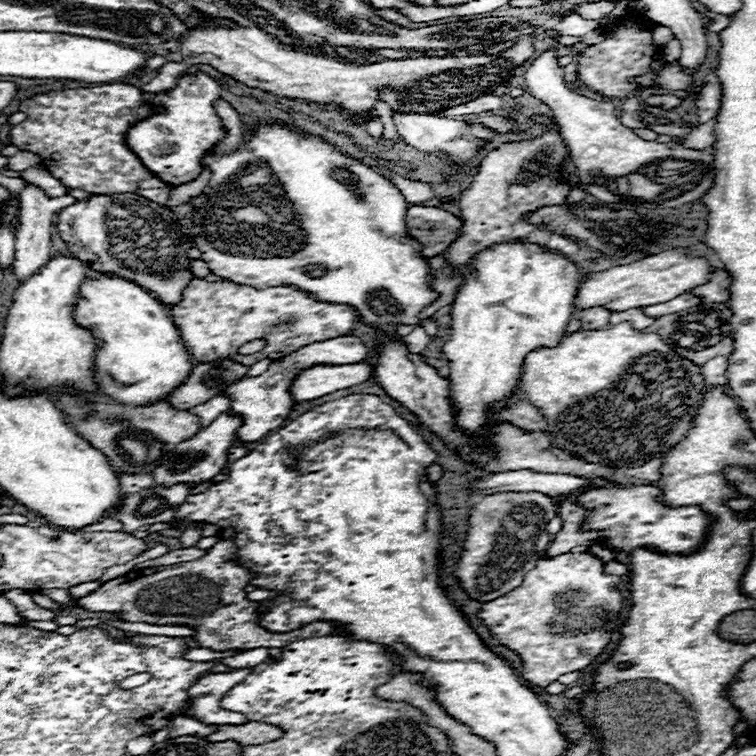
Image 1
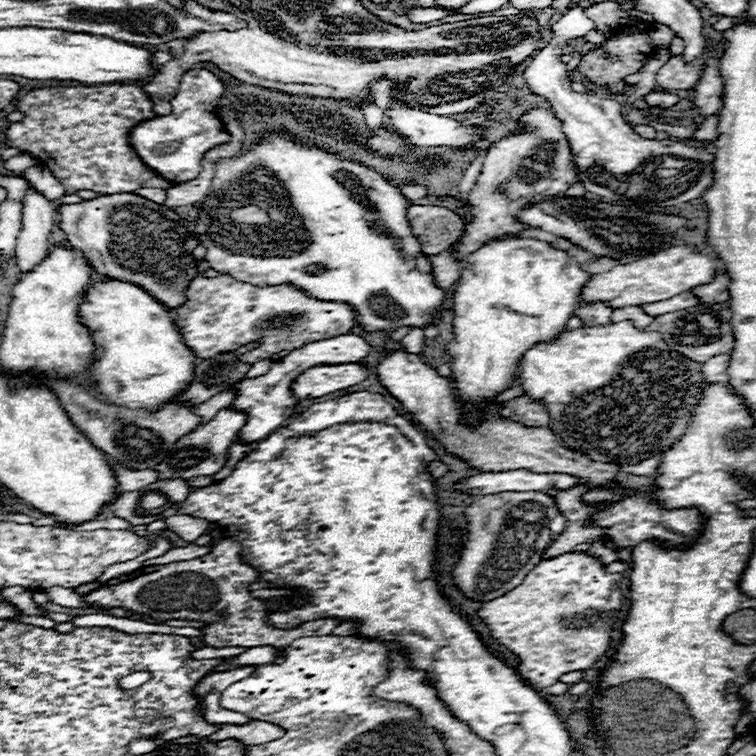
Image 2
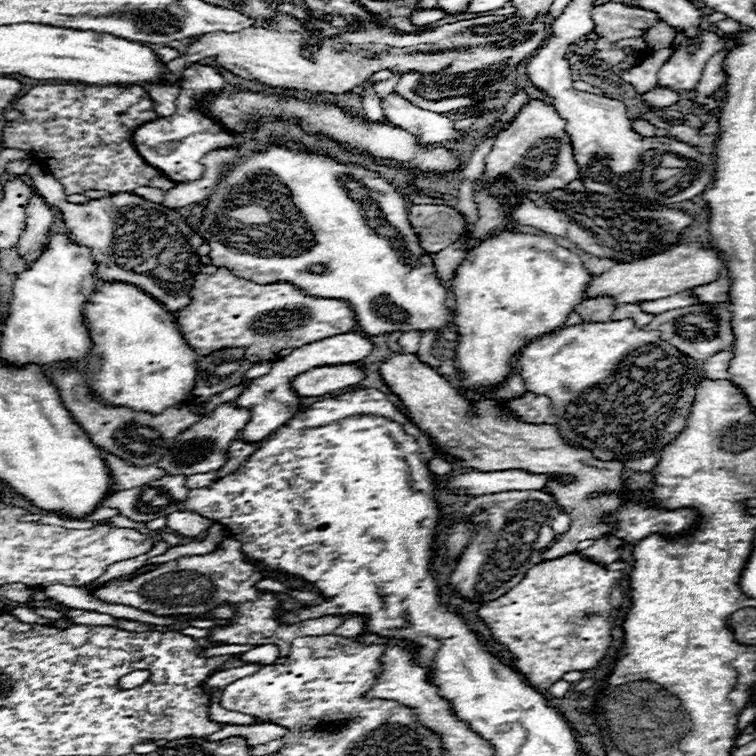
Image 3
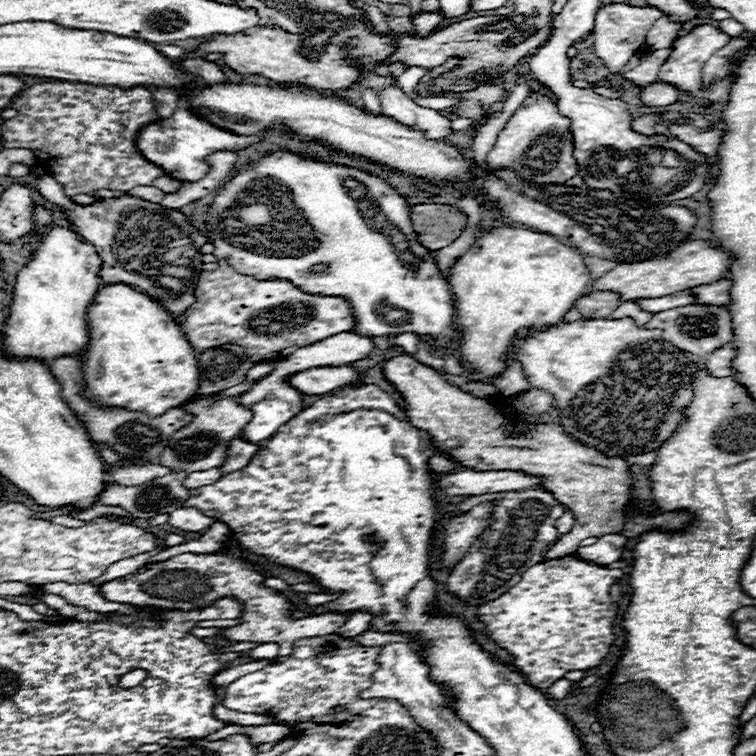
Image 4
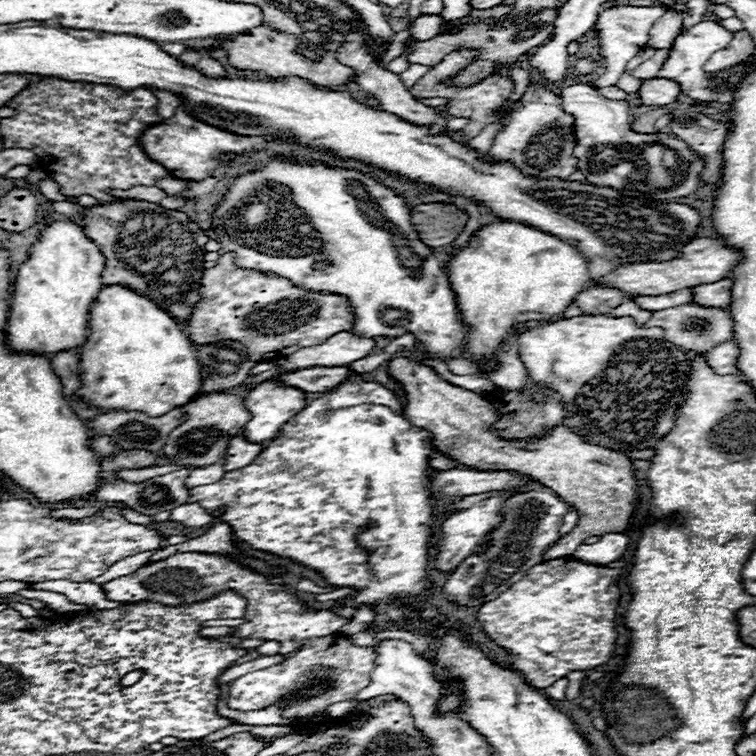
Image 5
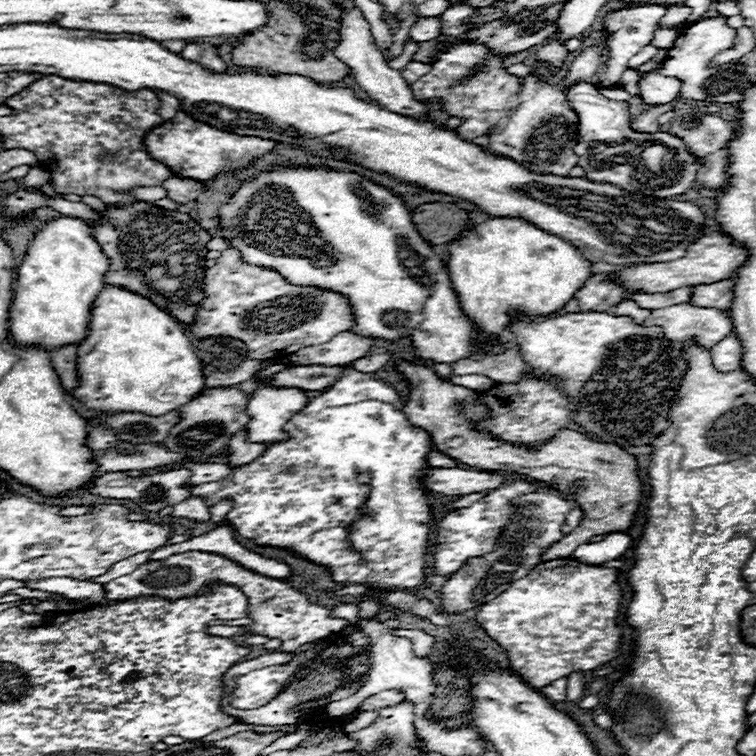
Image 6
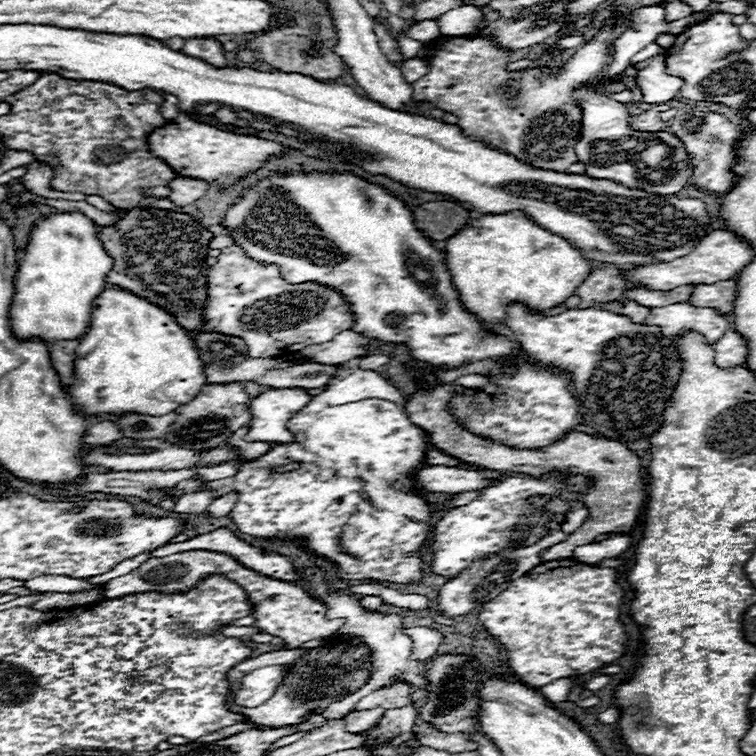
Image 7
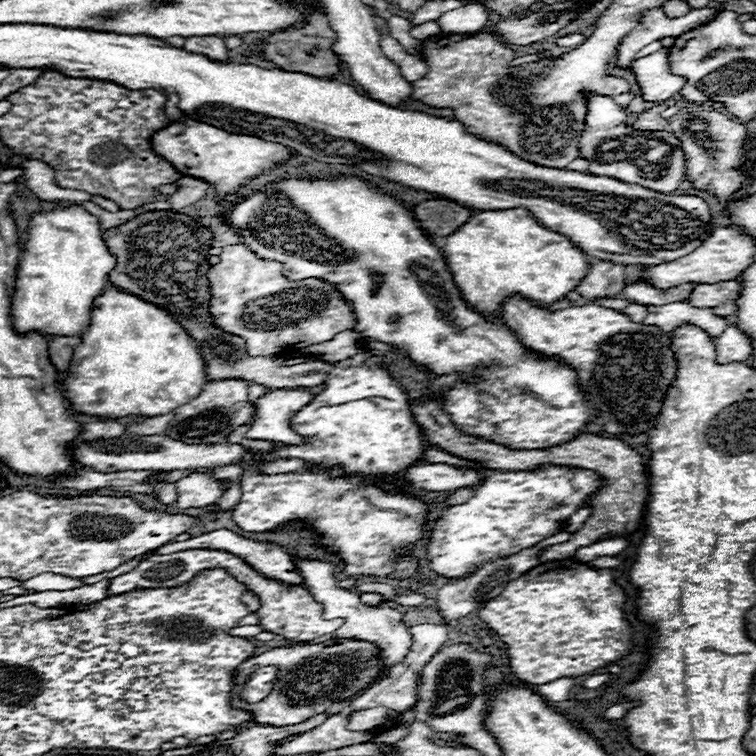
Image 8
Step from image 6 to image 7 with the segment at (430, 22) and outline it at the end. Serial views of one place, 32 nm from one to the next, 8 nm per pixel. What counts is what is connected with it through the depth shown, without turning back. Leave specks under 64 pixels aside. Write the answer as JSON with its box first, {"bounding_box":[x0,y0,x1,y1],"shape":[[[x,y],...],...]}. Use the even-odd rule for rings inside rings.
{"bounding_box":[407,20,440,42],"shape":[[[422,20],[422,22],[413,24],[407,35],[414,40],[420,40],[420,42],[430,42],[440,36],[440,30],[438,30],[436,20]]]}

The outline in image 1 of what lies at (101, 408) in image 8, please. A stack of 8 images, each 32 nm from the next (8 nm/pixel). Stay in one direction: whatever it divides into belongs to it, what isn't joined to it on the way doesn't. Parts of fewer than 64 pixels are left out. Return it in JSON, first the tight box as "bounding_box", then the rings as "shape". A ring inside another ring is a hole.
{"bounding_box":[72,274,192,406],"shape":[[[100,274],[96,278],[88,278],[80,286],[80,298],[76,300],[72,318],[78,326],[90,330],[96,338],[98,346],[98,362],[94,362],[94,378],[98,386],[104,390],[108,398],[112,398],[118,404],[128,404],[128,406],[140,406],[148,402],[158,402],[164,400],[184,378],[188,378],[192,370],[192,362],[188,358],[186,346],[180,342],[180,332],[176,330],[172,318],[166,314],[166,308],[162,302],[152,298],[150,292],[146,292],[142,286],[110,276],[110,274]]]}

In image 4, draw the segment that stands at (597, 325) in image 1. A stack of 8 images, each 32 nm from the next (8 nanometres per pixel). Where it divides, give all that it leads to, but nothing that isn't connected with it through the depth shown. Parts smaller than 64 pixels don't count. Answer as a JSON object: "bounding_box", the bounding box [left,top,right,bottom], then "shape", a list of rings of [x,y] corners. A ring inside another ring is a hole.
{"bounding_box":[576,292,620,318],"shape":[[[598,292],[590,296],[582,296],[576,302],[576,310],[582,314],[582,318],[608,318],[616,308],[620,306],[618,294],[612,292]]]}

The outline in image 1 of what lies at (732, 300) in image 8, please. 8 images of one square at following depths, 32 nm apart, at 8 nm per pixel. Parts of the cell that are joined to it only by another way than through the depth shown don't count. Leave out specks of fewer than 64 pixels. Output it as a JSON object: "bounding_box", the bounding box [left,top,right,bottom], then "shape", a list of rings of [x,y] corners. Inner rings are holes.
{"bounding_box":[690,270,732,304],"shape":[[[714,270],[708,284],[696,286],[690,292],[696,294],[698,298],[702,298],[706,304],[710,304],[710,302],[726,302],[730,298],[730,292],[728,292],[730,282],[732,282],[732,278],[730,278],[730,274],[726,270]]]}

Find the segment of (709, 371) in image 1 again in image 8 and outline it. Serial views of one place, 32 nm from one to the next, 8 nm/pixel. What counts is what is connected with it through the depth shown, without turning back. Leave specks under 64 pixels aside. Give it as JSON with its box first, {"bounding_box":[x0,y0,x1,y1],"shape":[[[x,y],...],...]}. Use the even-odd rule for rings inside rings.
{"bounding_box":[714,324,752,364],"shape":[[[730,324],[720,338],[714,340],[716,348],[716,362],[718,364],[732,364],[732,362],[746,362],[752,354],[750,338],[744,336],[736,324]]]}

